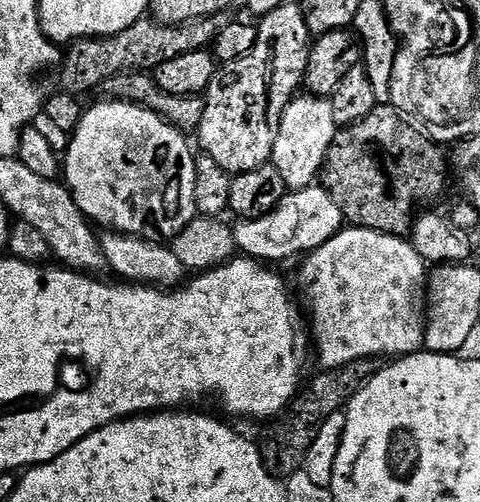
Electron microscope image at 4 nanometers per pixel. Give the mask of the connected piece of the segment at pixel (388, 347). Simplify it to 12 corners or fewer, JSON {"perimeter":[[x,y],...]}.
{"perimeter":[[346,227],[302,265],[323,370],[419,352],[427,262]]}

